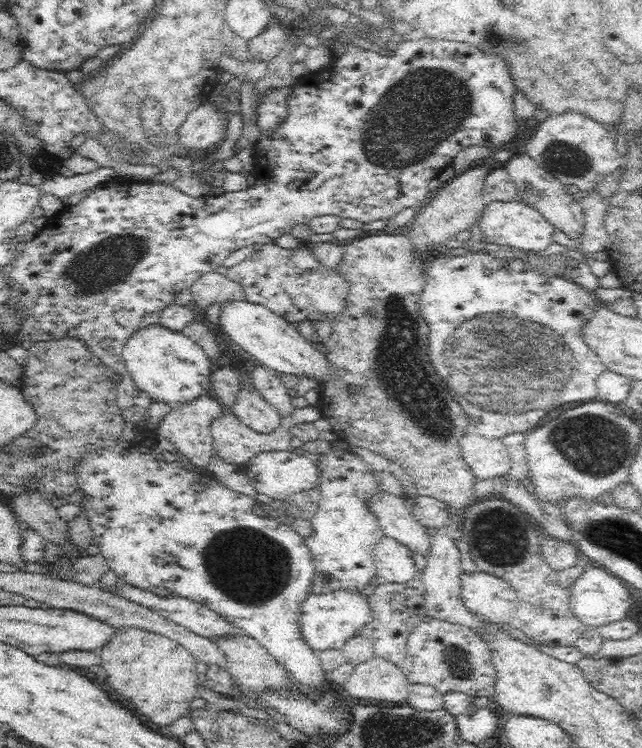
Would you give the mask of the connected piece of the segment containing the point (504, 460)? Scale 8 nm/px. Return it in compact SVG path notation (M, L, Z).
M482 433L466 434L460 440L460 452L468 468L478 478L502 476L510 470L510 455L503 442L486 440Z

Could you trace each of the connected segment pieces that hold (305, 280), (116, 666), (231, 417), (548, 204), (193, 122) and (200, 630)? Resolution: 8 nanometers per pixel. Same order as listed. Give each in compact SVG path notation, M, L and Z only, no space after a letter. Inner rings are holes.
M302 242L294 250L276 243L262 245L243 261L232 268L222 269L222 272L225 278L241 285L245 300L265 306L296 325L312 319L314 312L336 318L344 310L350 288L350 282L339 274L338 268L325 268Z
M123 627L116 629L114 636L100 651L100 666L108 674L108 684L122 698L138 708L152 724L168 726L181 716L188 714L193 704L197 703L198 662L186 650L178 648L178 642L166 636Z
M308 405L303 408L294 408L294 412L292 412L290 416L284 416L281 418L282 426L280 426L280 428L272 433L262 434L240 422L233 412L229 410L224 415L220 416L218 420L212 422L211 435L214 439L216 453L218 453L226 462L243 467L244 464L259 452L273 450L291 451L295 444L292 438L295 425L300 423L314 423L322 418L321 410L318 406Z
M515 155L503 166L508 171L510 179L514 181L517 188L517 200L536 209L555 230L560 230L580 242L581 232L584 228L584 215L581 202L574 200L566 191L566 185L561 177L557 178L553 174L544 170L538 162L530 156Z
M214 103L197 106L184 120L179 129L179 144L189 149L205 150L219 145L227 133L226 118L220 115Z
M123 582L108 591L112 591L112 593L120 595L122 598L128 599L136 604L142 605L145 608L161 614L163 618L166 618L167 620L170 620L171 622L174 622L175 624L178 624L179 626L182 626L197 635L211 640L220 639L221 637L230 637L231 635L238 635L241 633L234 624L226 622L221 614L207 608L206 605L200 604L186 597L181 597L176 594L160 597L152 593L150 590L136 588L131 584Z

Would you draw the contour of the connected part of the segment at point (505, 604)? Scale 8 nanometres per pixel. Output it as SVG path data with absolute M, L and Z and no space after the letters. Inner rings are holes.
M482 571L461 573L461 599L470 612L492 624L505 624L514 611L517 592L503 578Z

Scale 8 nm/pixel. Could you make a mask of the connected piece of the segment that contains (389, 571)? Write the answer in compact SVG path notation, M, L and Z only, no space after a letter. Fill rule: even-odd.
M384 535L375 546L377 576L388 583L405 583L419 576L411 550L395 538Z

